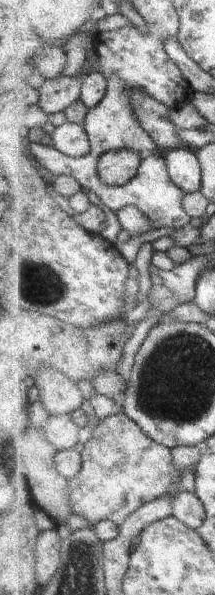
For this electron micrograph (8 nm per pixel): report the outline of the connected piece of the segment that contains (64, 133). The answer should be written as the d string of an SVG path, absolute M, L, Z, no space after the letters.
M70 121L49 129L48 139L59 154L69 157L83 157L91 151L91 142L85 127Z

